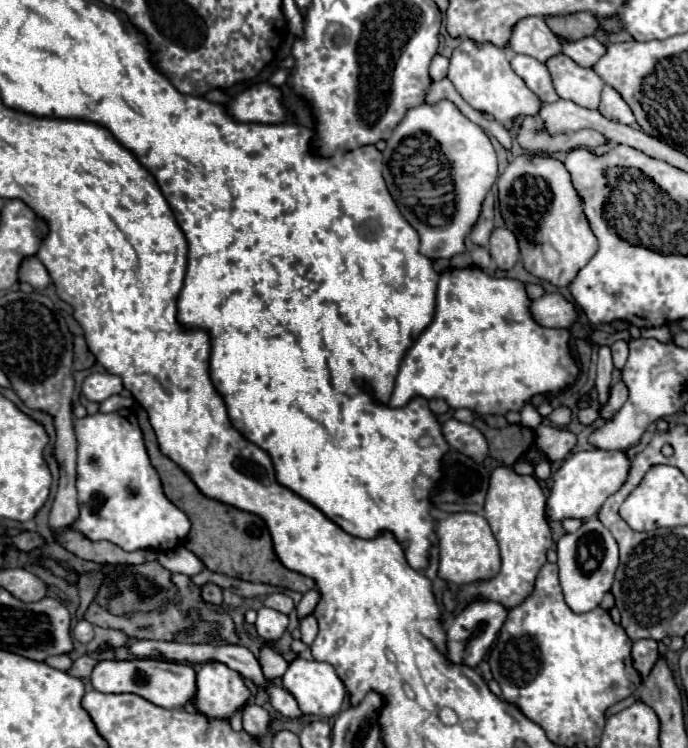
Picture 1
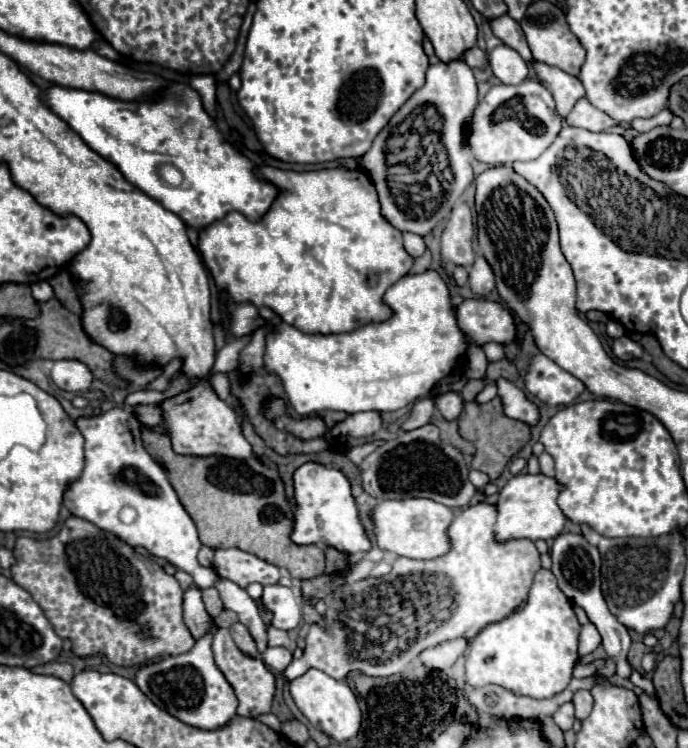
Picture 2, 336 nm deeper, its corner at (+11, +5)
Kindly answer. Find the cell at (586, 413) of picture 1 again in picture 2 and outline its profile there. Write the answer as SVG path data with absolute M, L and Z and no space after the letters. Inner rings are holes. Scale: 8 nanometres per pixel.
M542 353L530 357L524 375L524 385L528 393L532 393L550 407L572 405L584 391L584 383L580 379L560 369Z

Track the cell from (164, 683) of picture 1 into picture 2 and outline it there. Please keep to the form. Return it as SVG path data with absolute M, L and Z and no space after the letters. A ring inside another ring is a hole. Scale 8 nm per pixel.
M210 619L208 631L196 641L192 651L180 655L180 657L164 657L162 661L150 663L142 667L136 675L136 685L142 689L142 693L160 709L168 711L172 717L180 719L186 725L212 731L224 727L228 721L236 717L236 695L232 693L232 687L228 685L226 677L216 669L216 663L212 661L212 627L214 621Z

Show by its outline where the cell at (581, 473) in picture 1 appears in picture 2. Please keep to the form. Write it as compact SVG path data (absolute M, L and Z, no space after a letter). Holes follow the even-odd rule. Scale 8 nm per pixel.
M518 473L514 475L504 489L498 495L496 501L496 525L494 525L494 537L500 543L506 543L510 539L554 539L564 529L566 517L558 509L556 497L560 493L560 485L556 485L556 479L544 477L544 475L530 475L530 473Z

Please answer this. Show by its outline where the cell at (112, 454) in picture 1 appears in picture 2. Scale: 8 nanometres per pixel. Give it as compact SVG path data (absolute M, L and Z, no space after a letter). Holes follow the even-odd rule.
M110 409L90 419L80 417L76 427L86 439L86 465L82 477L64 495L64 505L70 513L118 535L132 547L144 547L152 555L166 559L176 569L186 571L200 589L212 587L218 575L214 569L202 567L196 559L202 547L196 525L188 515L182 515L186 509L168 483L166 469L142 447L140 423L132 409Z

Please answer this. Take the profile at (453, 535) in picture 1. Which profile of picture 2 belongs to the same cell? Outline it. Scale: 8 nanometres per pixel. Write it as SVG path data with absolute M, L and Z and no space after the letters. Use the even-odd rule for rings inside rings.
M418 497L386 499L378 501L372 507L370 519L374 525L376 545L380 549L410 559L436 559L448 551L446 529L454 519L454 511L432 499L418 499Z

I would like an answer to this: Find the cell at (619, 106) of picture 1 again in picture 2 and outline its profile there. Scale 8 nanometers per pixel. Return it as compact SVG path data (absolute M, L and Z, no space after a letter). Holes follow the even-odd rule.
M578 99L570 115L566 117L566 123L572 127L580 127L586 131L608 131L616 121L612 121L606 113L600 113L594 105L588 105L588 99Z

